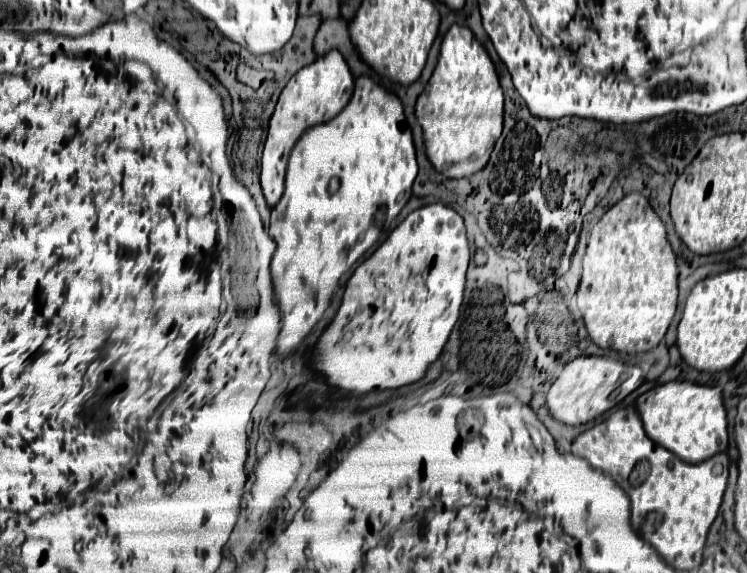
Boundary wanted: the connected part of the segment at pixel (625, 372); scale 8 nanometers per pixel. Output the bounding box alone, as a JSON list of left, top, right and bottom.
[546,356,644,426]

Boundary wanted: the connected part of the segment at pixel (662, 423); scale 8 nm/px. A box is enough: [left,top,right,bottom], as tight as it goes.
[636,382,728,464]

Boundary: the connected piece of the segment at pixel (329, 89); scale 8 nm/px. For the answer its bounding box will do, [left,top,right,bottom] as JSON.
[262,50,354,208]

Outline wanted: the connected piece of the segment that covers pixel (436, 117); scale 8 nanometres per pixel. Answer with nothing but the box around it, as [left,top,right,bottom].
[414,24,504,178]

